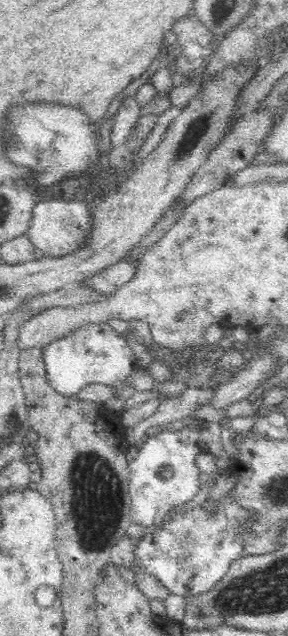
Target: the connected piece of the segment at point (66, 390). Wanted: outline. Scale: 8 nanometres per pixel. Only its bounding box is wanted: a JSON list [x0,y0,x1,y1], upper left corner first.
[43,322,137,402]

